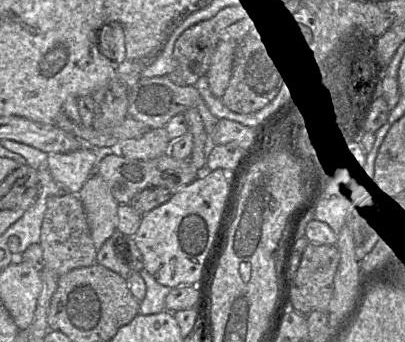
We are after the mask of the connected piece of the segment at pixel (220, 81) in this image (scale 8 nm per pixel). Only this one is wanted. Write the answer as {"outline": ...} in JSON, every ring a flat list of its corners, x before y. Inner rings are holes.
{"outline":[[222,40,217,45,206,77,212,94,221,98,228,87,234,55,237,47,235,40]]}

